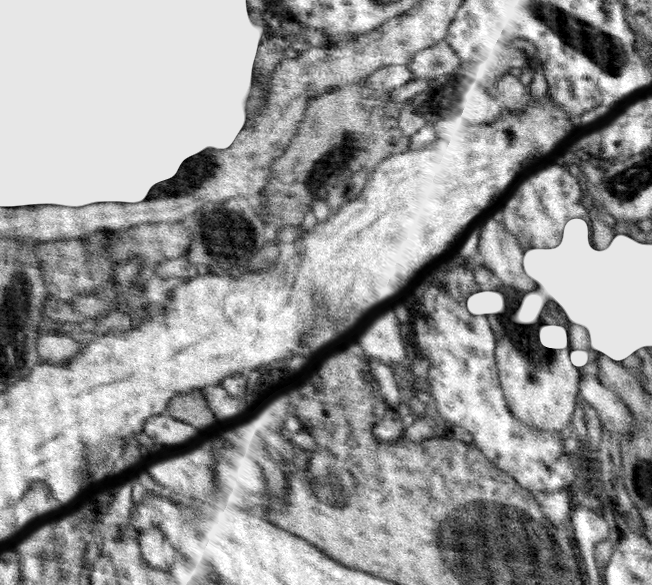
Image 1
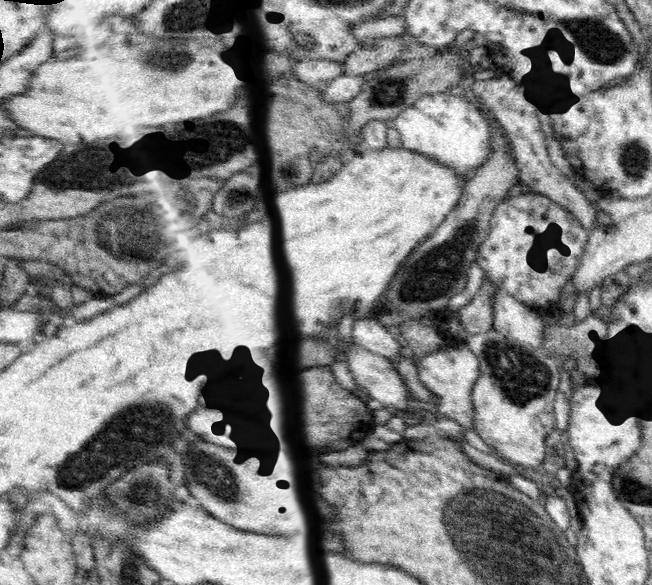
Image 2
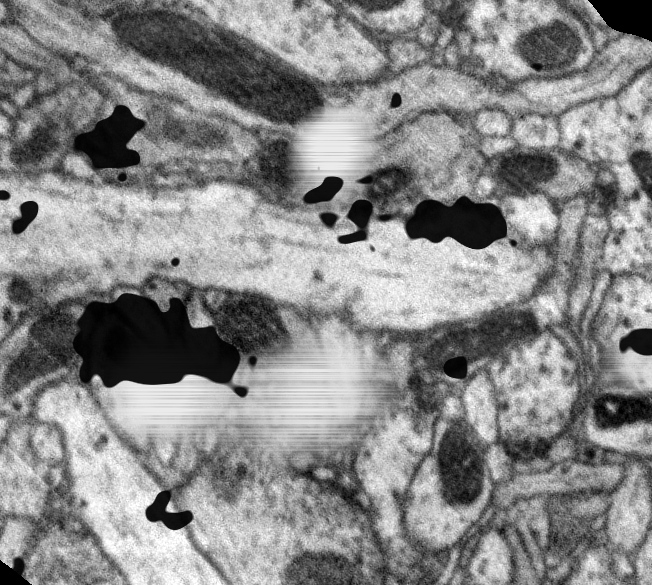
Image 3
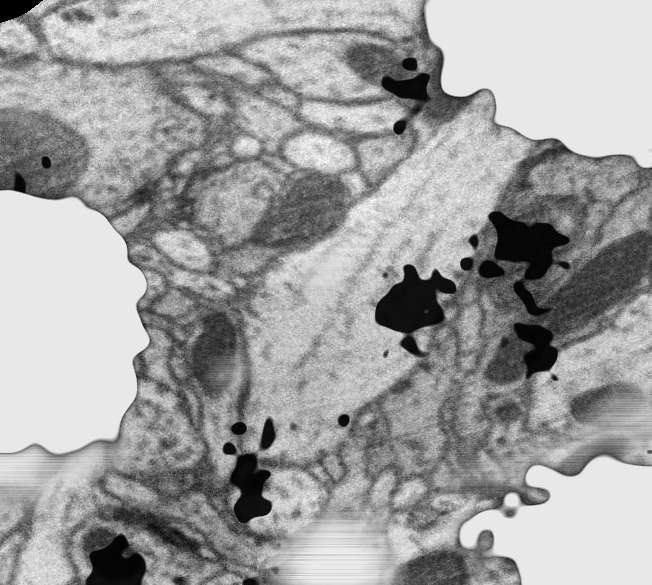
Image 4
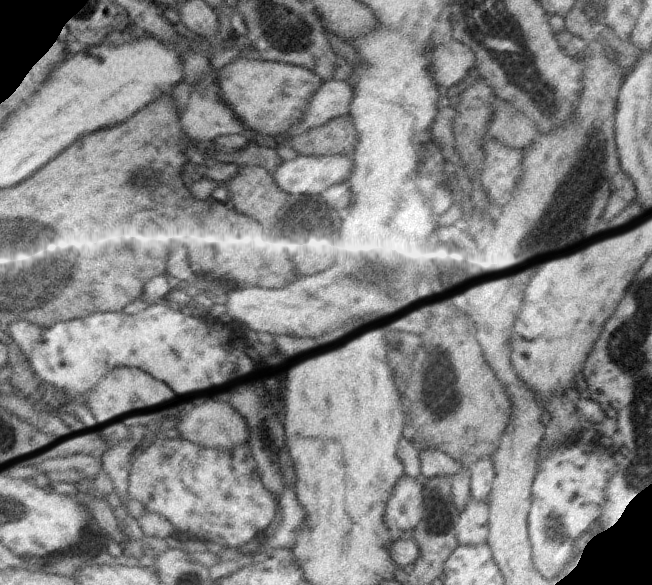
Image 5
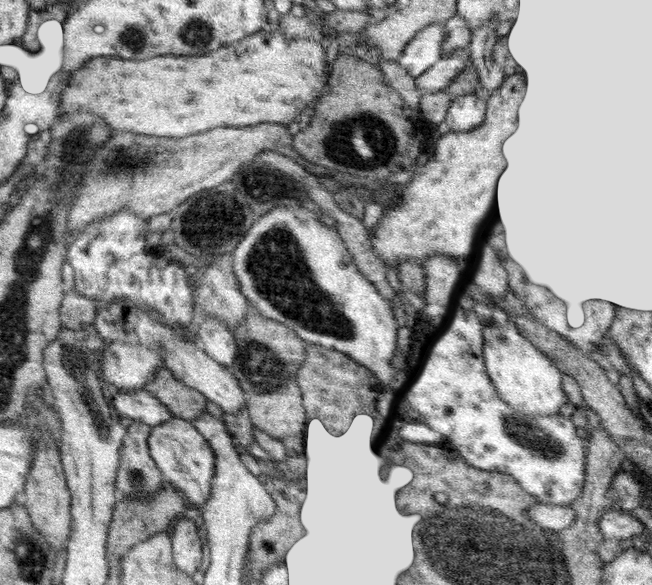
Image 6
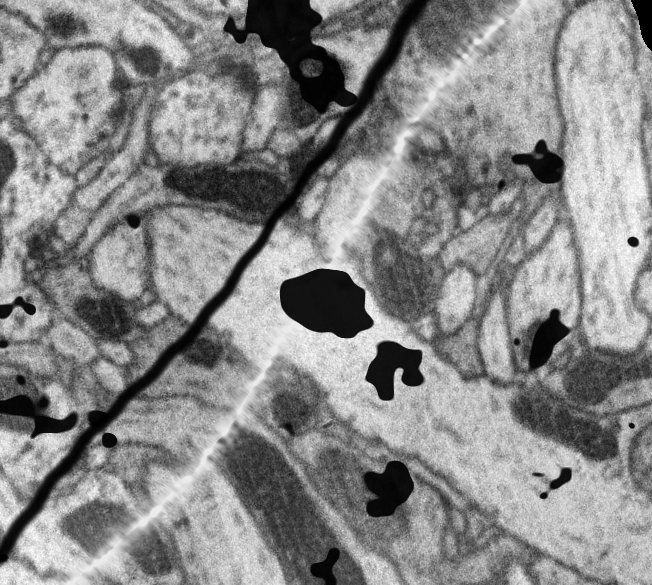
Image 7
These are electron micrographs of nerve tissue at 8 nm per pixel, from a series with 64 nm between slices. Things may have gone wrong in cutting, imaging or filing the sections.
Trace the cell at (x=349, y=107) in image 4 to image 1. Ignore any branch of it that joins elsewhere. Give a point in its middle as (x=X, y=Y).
(x=165, y=430)

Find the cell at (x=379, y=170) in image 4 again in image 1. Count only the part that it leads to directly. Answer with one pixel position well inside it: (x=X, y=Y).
(x=192, y=409)

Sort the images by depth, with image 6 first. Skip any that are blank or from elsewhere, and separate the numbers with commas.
6, 5, 1, 3, 7, 2, 4

